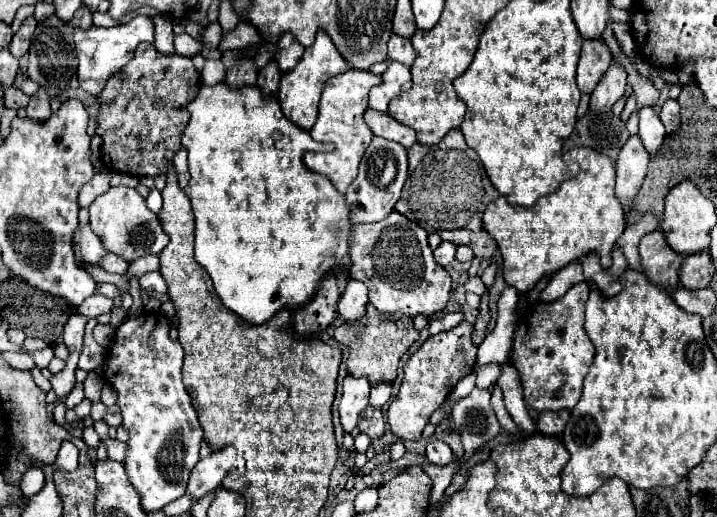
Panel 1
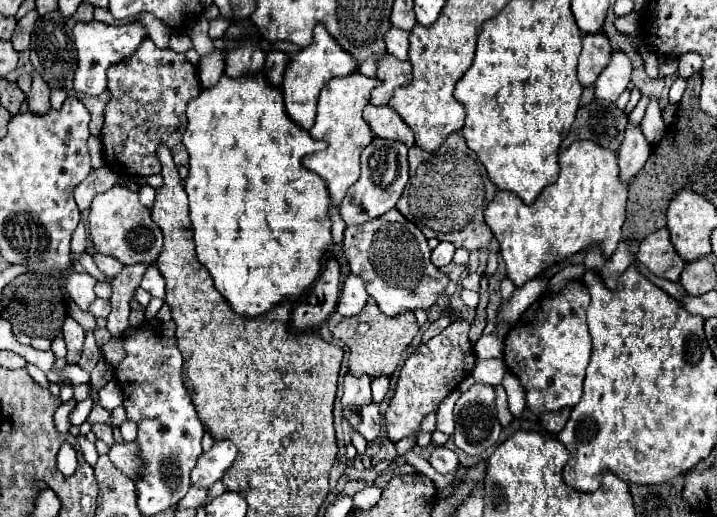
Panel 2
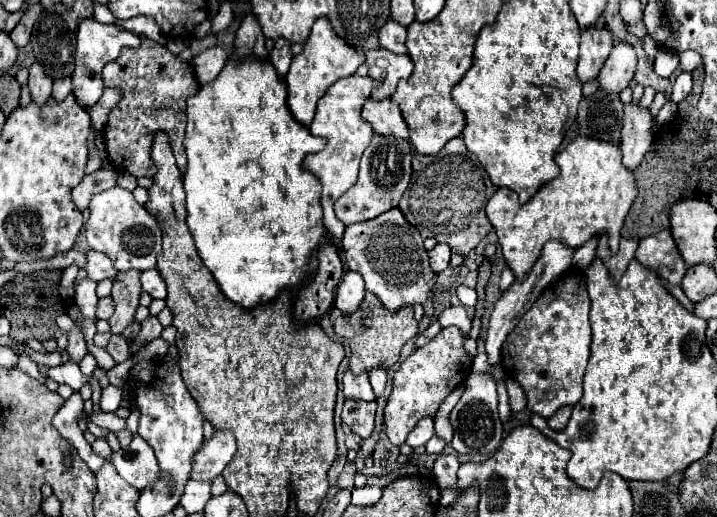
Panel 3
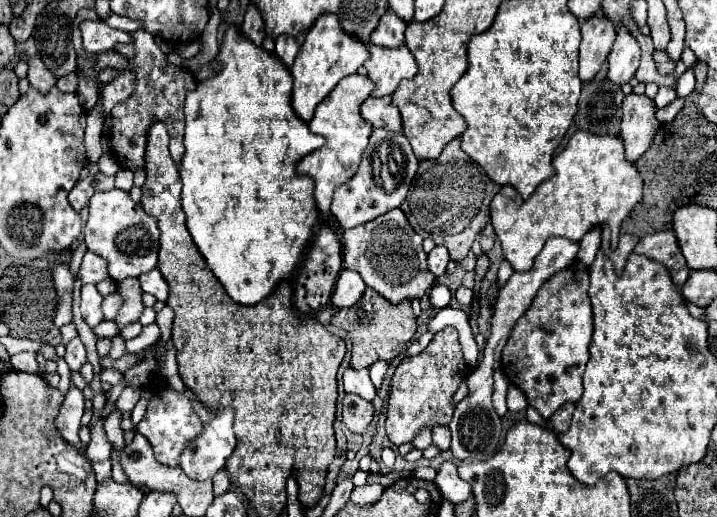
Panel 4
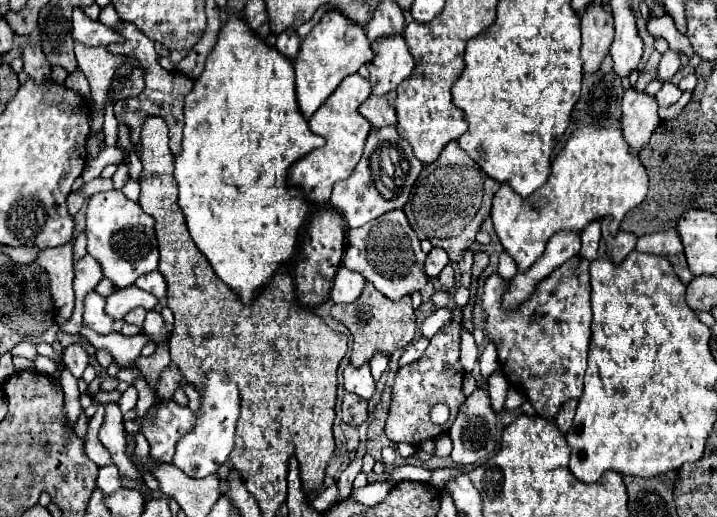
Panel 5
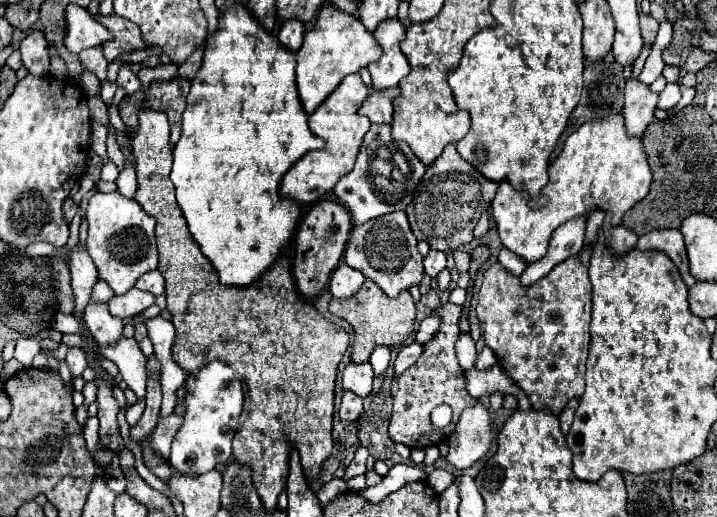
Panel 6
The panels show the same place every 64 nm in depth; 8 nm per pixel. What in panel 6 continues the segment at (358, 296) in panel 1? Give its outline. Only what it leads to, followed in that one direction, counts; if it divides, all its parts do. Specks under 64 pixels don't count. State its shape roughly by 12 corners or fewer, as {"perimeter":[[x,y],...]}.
{"perimeter":[[342,262],[330,276],[334,298],[348,298],[364,274]]}

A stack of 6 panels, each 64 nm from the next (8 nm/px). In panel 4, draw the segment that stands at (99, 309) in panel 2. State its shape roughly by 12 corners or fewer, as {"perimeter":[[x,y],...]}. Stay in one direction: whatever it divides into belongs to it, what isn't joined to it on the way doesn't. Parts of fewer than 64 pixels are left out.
{"perimeter":[[118,292],[102,302],[104,318],[114,320],[124,304]]}

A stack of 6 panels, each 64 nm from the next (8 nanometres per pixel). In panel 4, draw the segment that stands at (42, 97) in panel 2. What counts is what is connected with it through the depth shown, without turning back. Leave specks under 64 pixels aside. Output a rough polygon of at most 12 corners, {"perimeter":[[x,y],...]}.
{"perimeter":[[40,54],[28,60],[32,88],[48,92],[56,84]]}

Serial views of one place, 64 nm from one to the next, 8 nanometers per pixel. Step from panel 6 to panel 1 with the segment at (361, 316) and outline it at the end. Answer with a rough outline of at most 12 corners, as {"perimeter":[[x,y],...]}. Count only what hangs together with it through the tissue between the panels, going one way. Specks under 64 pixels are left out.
{"perimeter":[[368,304],[334,338],[348,346],[348,372],[392,382],[418,340],[412,318],[386,320]]}

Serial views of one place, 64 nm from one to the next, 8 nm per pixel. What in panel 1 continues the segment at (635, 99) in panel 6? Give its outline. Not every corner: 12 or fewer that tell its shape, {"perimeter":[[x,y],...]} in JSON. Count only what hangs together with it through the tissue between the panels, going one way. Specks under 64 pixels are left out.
{"perimeter":[[638,134],[616,160],[616,194],[630,208],[650,162]]}

